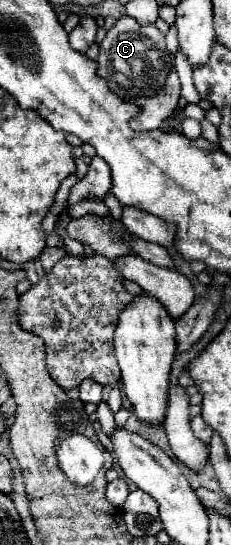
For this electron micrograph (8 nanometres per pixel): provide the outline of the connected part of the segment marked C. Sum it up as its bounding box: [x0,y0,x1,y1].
[99,16,179,130]

